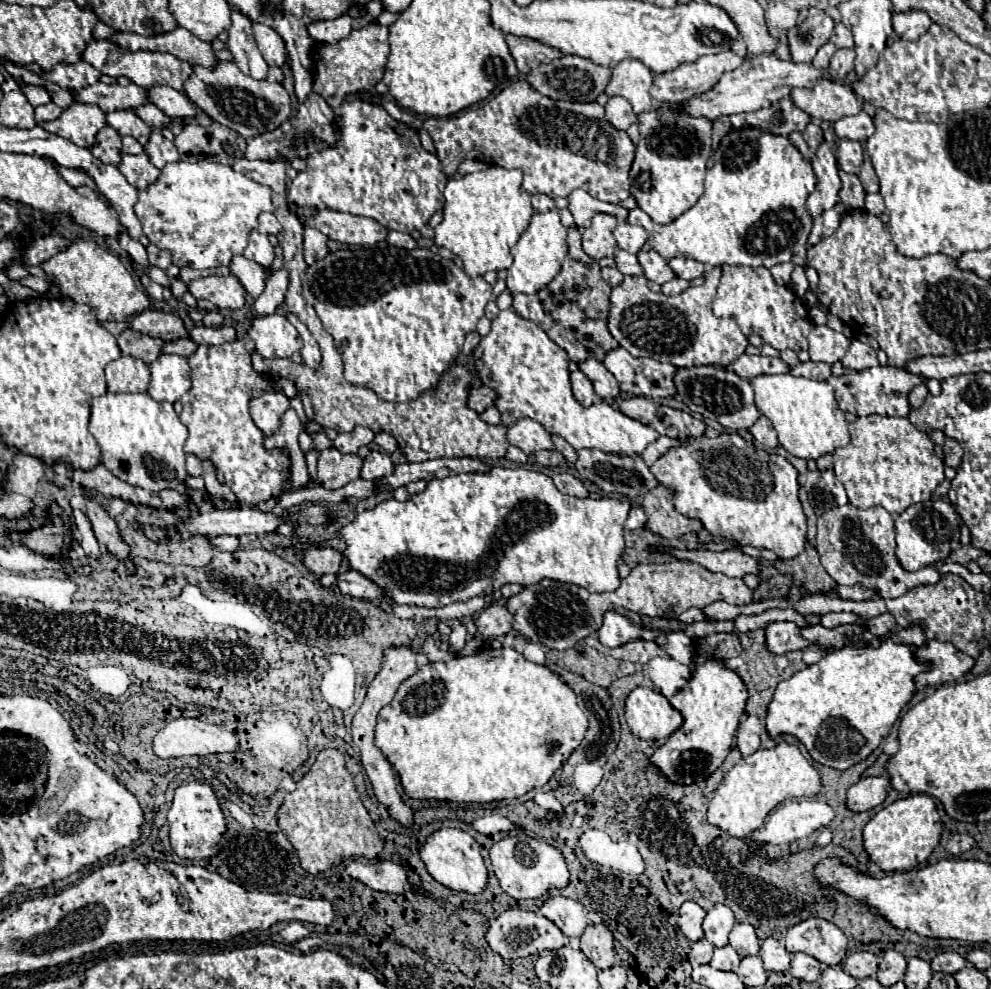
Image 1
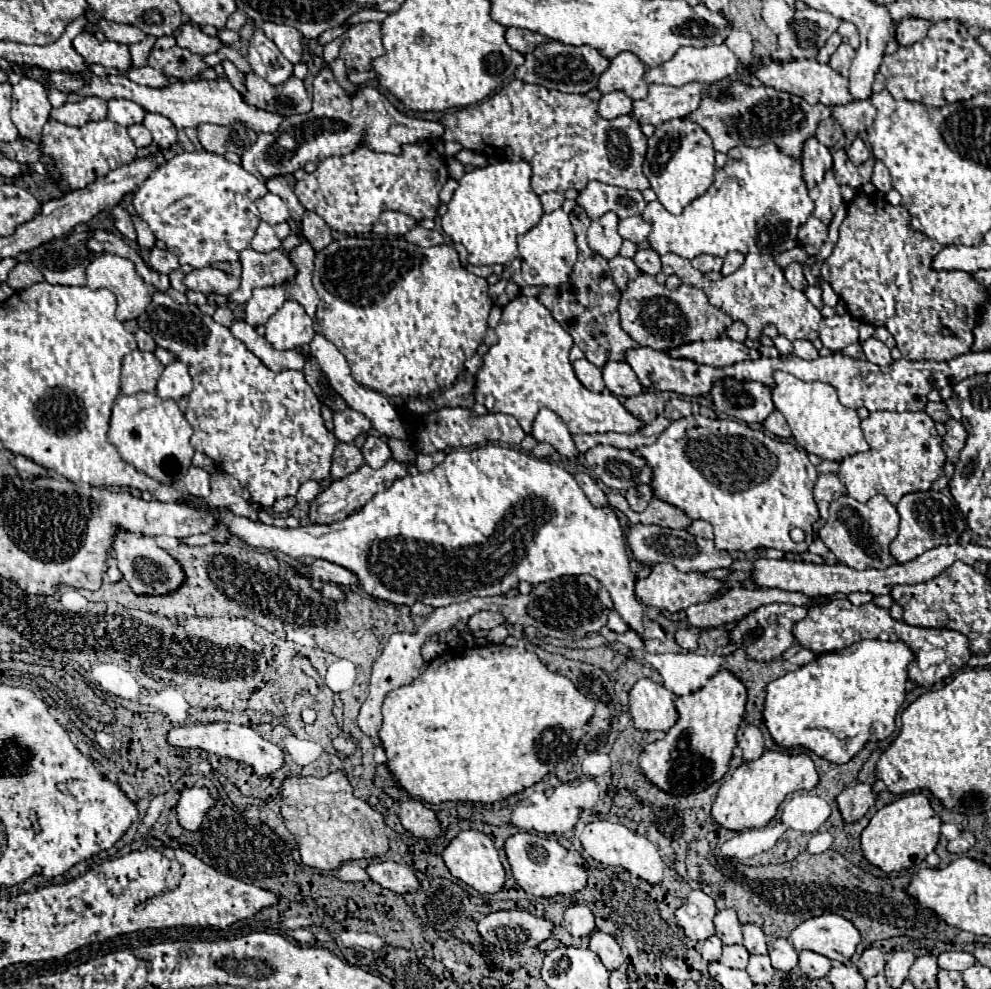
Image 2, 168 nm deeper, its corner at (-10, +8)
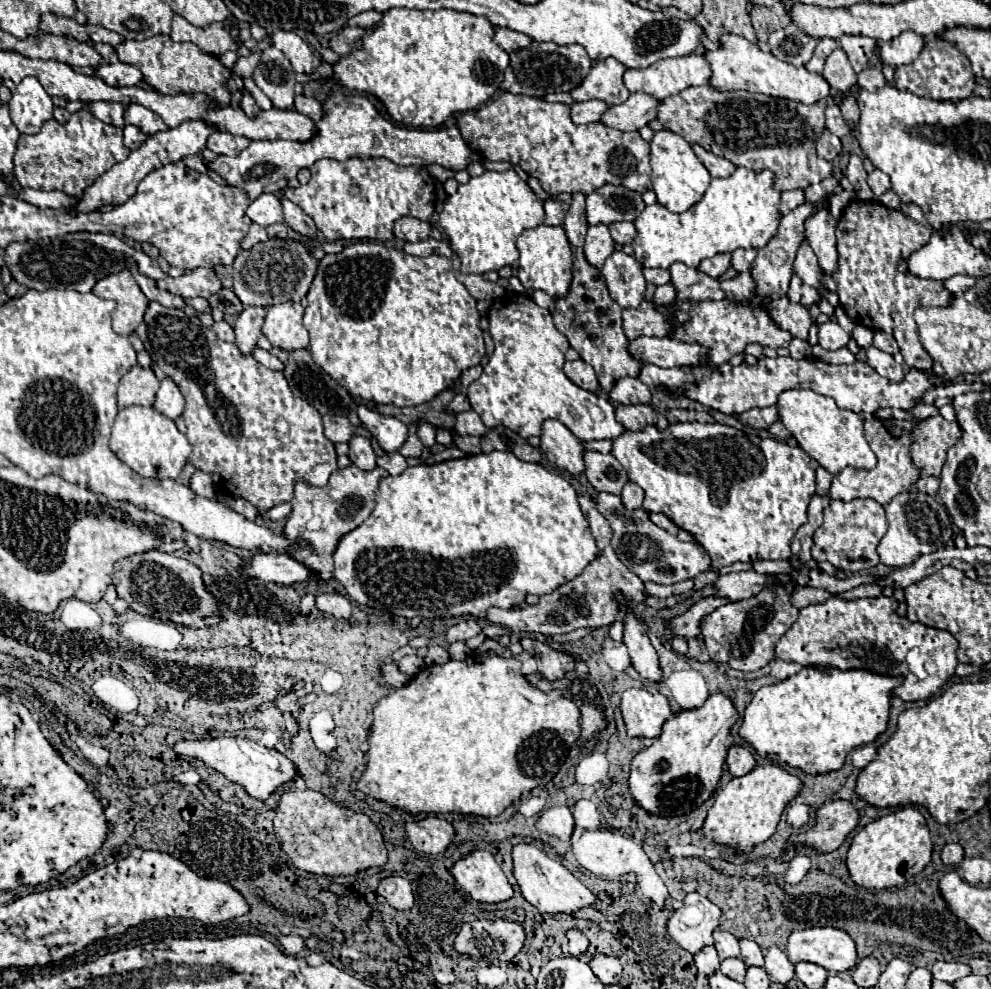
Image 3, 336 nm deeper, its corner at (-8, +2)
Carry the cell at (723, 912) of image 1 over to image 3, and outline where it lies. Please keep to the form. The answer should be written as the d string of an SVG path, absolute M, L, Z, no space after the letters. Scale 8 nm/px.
M714 930L714 946L716 946L716 950L718 950L720 960L726 960L726 958L740 958L738 940L736 940L730 932Z

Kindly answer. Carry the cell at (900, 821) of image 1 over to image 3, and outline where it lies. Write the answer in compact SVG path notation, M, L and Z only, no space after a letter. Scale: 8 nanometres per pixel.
M906 806L870 822L852 838L846 856L846 868L850 872L850 878L858 886L882 890L902 886L908 878L922 872L924 866L930 862L930 856L932 856L932 838L926 820L916 808Z

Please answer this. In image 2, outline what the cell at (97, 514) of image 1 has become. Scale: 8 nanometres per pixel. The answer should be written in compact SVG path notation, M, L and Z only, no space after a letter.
M116 530L112 538L112 548L118 560L118 568L122 578L130 584L136 594L168 594L170 590L178 588L182 582L182 570L178 570L178 562L170 558L170 554L156 546L154 538L144 534L134 534L128 530Z

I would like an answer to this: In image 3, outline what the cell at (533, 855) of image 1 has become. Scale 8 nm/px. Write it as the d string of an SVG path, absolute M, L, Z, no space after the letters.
M516 844L512 850L514 856L514 878L518 880L518 886L524 894L524 898L536 906L542 914L574 914L584 906L590 906L596 896L570 872L566 870L558 860L550 858L542 848L532 844Z

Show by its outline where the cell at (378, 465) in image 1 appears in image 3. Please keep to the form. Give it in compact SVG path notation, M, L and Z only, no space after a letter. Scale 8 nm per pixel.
M352 436L348 442L348 458L362 470L376 468L376 454L370 446L370 440L364 436Z

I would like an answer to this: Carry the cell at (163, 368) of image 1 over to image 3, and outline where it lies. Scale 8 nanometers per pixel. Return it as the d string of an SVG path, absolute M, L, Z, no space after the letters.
M168 378L162 380L160 390L156 394L154 410L160 412L160 414L164 414L170 420L176 420L184 412L184 396L176 388L174 380L168 380Z

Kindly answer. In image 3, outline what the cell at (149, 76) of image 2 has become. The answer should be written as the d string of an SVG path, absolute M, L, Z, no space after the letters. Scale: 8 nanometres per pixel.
M124 62L100 64L94 70L94 78L106 82L108 86L136 86L142 80L140 70L130 64L124 64Z

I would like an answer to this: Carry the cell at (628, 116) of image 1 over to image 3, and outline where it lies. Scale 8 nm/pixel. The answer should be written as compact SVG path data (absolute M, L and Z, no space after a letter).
M586 100L586 102L576 102L572 104L572 122L574 124L590 124L590 122L598 122L600 120L600 112L604 112L604 108L608 108L608 104L604 104L602 100Z

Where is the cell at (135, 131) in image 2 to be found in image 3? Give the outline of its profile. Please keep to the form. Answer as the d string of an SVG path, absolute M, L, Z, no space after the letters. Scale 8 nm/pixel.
M124 126L124 146L126 148L130 148L130 150L136 150L144 140L146 140L148 136L140 130L140 128L136 128L136 126Z

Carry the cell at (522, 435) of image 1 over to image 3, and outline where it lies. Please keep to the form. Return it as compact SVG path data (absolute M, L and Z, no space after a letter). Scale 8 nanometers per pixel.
M546 420L542 426L540 436L540 448L548 456L550 462L554 462L558 468L578 476L584 472L584 444L578 440L562 422L558 420Z

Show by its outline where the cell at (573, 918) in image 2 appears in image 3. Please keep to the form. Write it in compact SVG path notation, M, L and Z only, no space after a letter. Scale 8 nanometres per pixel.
M568 930L566 932L566 942L562 942L562 952L566 956L580 956L588 948L588 938L578 932L578 930Z

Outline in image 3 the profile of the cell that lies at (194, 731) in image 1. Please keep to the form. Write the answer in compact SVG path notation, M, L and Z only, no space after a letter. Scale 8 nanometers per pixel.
M230 736L230 738L212 738L212 740L182 740L174 746L176 754L184 754L196 760L202 760L206 766L210 766L212 770L220 772L222 776L226 776L230 782L240 784L252 798L256 800L268 800L268 796L280 788L282 784L288 784L296 778L298 768L296 764L286 758L284 754L280 754L278 750L266 748L258 742L252 742L248 738L240 738L240 736Z

